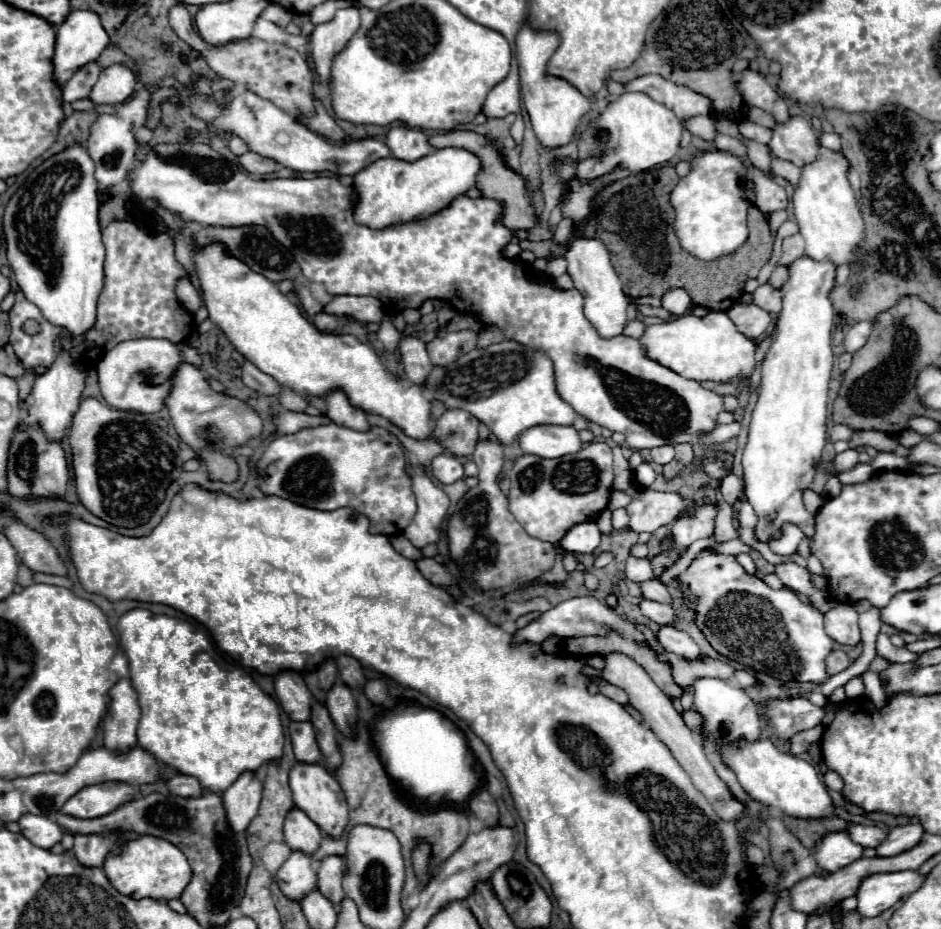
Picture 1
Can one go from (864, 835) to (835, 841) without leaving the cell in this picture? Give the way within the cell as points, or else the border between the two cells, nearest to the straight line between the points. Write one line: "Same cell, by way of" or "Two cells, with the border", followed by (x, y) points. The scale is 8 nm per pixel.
Two cells, with the border (845, 831), (845, 833), (848, 833), (848, 836), (850, 836), (850, 838), (852, 839), (852, 842), (860, 844), (860, 846), (862, 846), (863, 849)

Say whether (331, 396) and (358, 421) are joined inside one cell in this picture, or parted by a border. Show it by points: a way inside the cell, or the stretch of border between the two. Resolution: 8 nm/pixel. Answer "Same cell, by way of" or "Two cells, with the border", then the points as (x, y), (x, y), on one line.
Same cell, by way of (344, 412)

